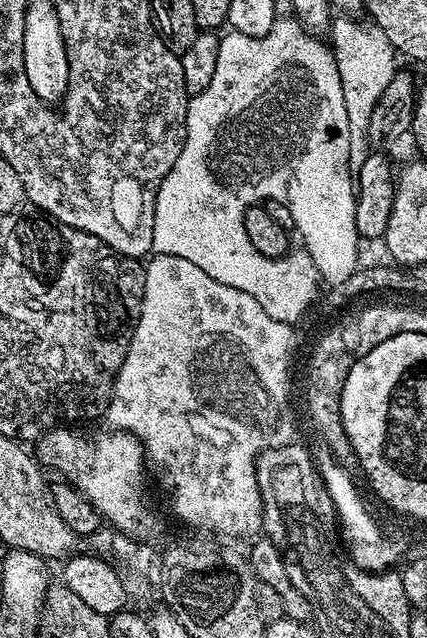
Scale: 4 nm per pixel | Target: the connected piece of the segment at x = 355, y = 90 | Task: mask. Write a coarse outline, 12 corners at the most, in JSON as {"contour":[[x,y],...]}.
{"contour":[[330,24],[354,148],[397,69],[378,25]]}

